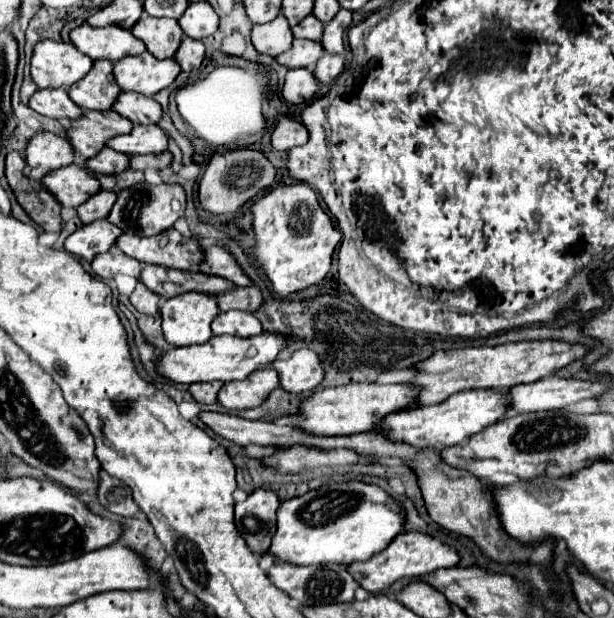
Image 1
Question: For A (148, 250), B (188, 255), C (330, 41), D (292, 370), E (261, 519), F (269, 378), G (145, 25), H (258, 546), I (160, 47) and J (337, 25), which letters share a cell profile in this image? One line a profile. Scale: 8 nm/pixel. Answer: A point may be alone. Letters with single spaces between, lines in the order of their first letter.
A B
C J
D
E H
F
G I

